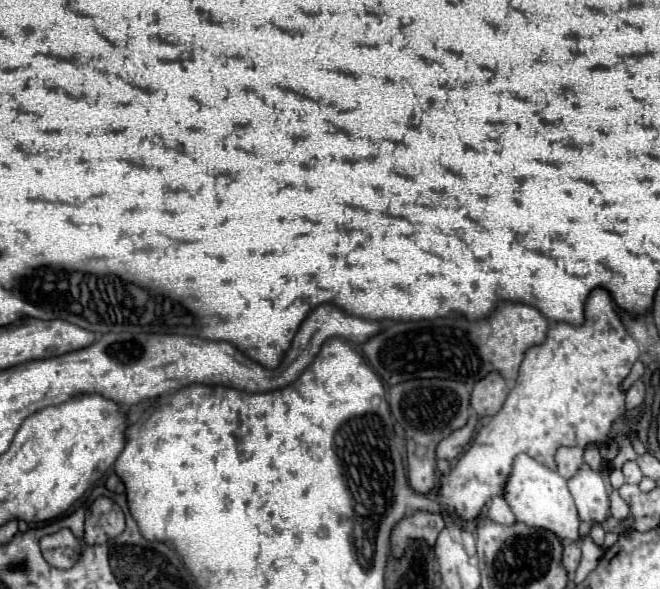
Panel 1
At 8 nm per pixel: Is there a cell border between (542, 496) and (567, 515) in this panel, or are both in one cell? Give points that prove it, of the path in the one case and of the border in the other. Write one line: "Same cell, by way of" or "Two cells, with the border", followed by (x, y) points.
Same cell, by way of (555, 509)

